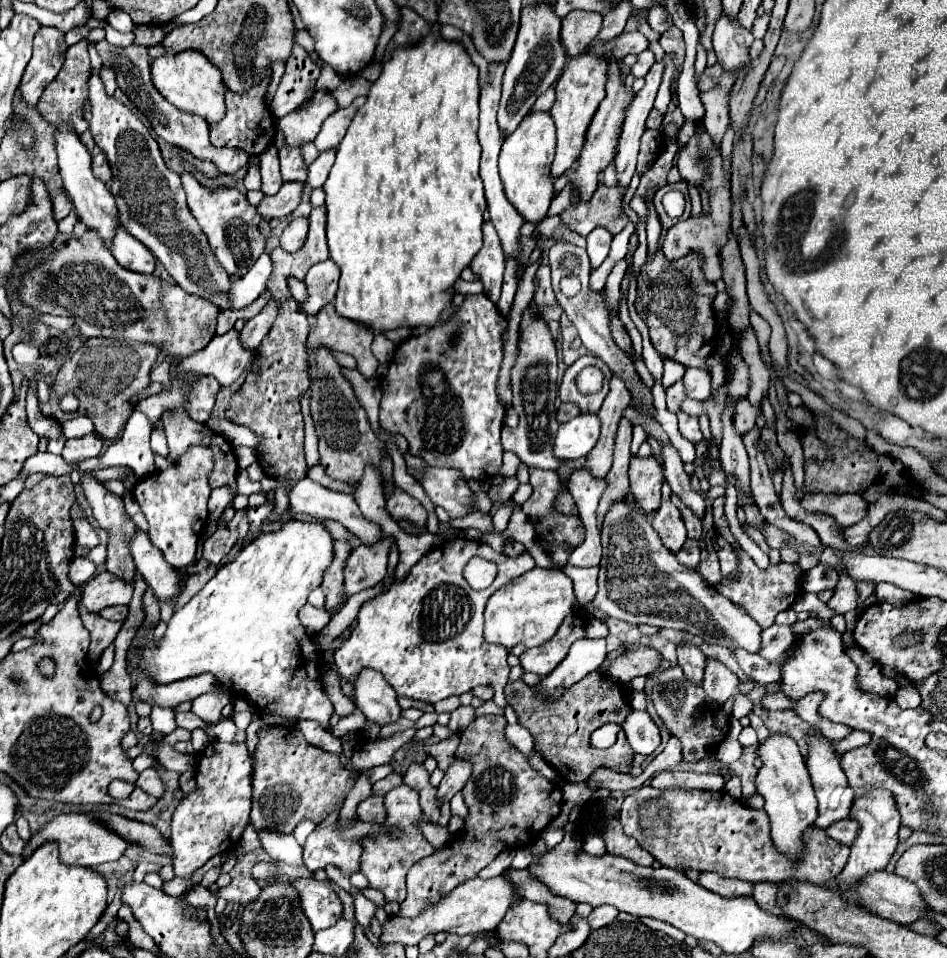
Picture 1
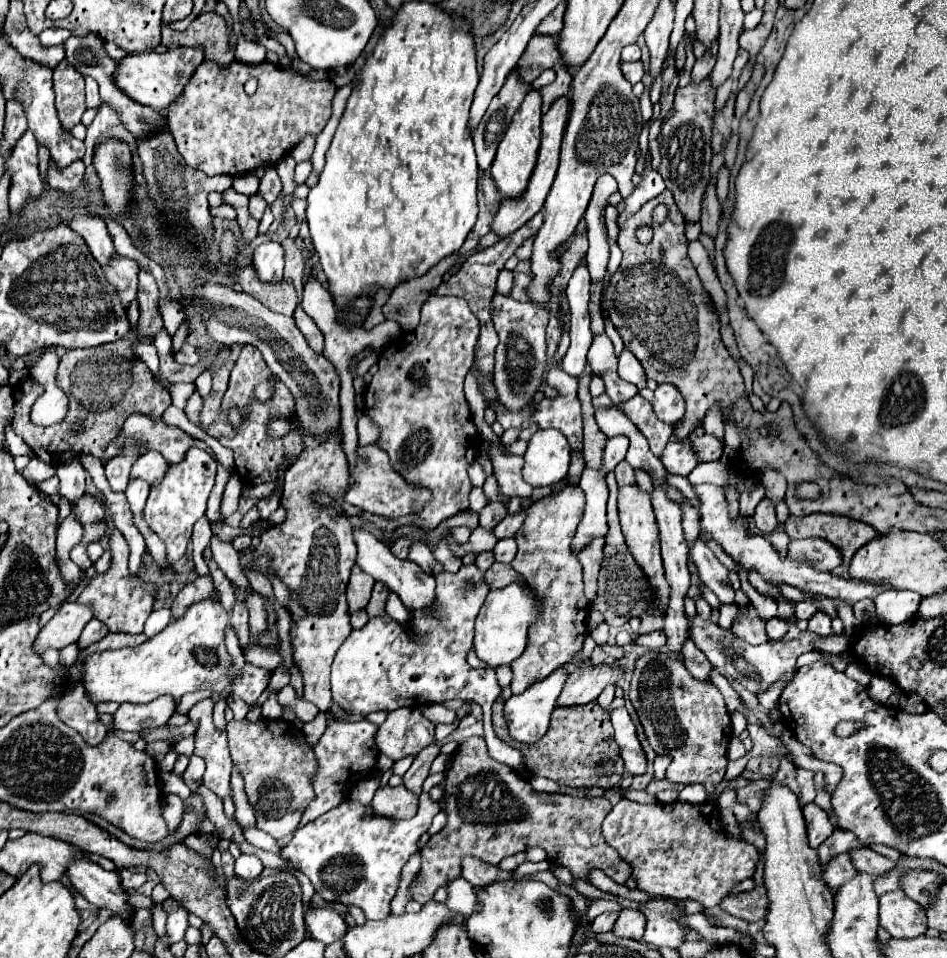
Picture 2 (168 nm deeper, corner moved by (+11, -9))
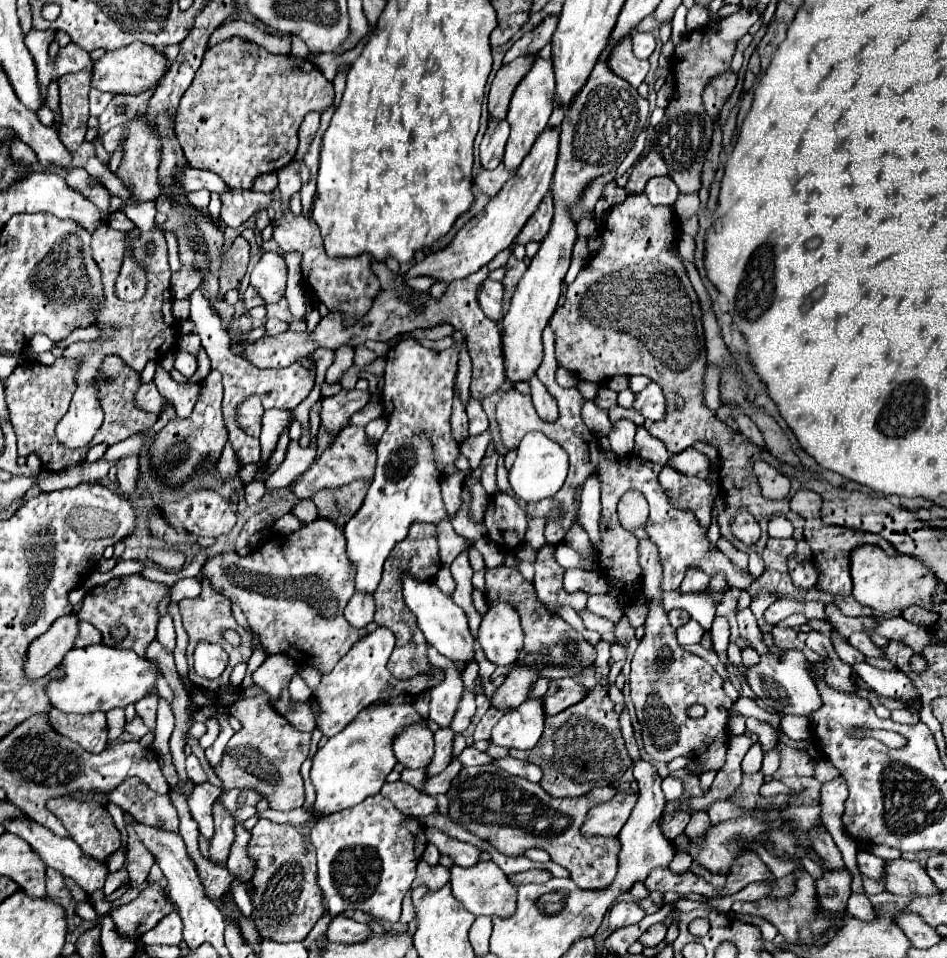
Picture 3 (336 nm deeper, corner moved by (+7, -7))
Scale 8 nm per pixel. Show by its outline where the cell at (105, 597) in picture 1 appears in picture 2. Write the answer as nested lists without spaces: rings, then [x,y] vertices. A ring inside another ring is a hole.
[[[65,601],[55,617],[41,629],[33,643],[35,653],[43,653],[47,649],[63,649],[71,643],[77,643],[83,627],[89,623],[93,615],[89,615],[89,607],[81,607],[79,603]]]

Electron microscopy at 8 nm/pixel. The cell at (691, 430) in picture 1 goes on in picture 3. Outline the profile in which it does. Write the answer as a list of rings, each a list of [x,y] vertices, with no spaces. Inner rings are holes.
[[[665,465],[659,473],[659,483],[669,493],[673,503],[693,509],[703,527],[711,525],[711,505],[721,489],[717,479],[709,483],[699,477],[685,477],[685,473],[677,473],[677,469],[669,469],[669,465]]]

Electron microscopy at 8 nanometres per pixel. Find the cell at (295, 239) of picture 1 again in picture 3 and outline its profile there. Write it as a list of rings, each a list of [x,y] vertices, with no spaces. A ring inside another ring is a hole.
[[[265,251],[251,271],[251,285],[267,301],[275,303],[285,293],[287,265],[277,251]]]

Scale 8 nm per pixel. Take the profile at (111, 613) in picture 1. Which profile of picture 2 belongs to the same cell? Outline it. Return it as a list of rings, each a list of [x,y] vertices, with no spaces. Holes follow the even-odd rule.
[[[91,619],[91,621],[85,625],[85,629],[83,629],[83,633],[81,633],[79,641],[77,641],[77,647],[79,647],[79,649],[85,649],[85,647],[89,647],[91,643],[101,641],[107,633],[109,633],[109,631],[105,631],[105,625],[103,625],[103,623],[97,623],[97,619]]]

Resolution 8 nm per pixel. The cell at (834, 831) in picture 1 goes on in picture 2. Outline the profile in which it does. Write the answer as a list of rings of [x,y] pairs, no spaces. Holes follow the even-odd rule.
[[[869,847],[855,849],[855,851],[851,851],[849,855],[851,855],[851,859],[853,859],[853,865],[855,865],[859,871],[871,875],[873,879],[877,879],[877,877],[881,877],[881,875],[885,875],[885,873],[889,873],[891,869],[897,867],[895,861],[889,861],[887,857],[871,851]]]

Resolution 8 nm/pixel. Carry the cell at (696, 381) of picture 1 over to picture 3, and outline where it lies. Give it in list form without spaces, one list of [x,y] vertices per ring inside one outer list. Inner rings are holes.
[[[651,383],[647,389],[643,389],[637,395],[637,401],[633,407],[639,409],[645,415],[645,419],[659,421],[661,417],[665,417],[665,411],[667,411],[663,389],[657,383]]]

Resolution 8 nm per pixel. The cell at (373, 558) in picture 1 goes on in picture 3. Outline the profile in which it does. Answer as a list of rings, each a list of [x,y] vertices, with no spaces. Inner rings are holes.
[[[355,593],[345,607],[345,619],[353,627],[365,627],[367,623],[371,623],[373,613],[375,613],[375,605],[373,605],[373,595],[369,593]]]

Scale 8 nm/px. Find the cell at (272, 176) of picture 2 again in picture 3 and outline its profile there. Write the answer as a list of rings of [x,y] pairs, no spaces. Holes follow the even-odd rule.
[[[233,189],[229,193],[223,193],[221,201],[223,201],[221,207],[223,223],[229,227],[239,227],[253,213],[267,209],[273,203],[273,193],[255,193],[245,189],[239,195],[239,189]]]

